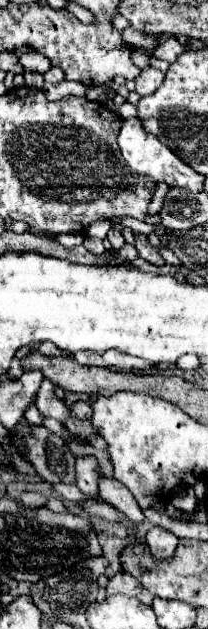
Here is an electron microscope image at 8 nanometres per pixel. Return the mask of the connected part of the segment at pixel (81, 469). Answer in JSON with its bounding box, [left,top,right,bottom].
[75,456,99,496]

